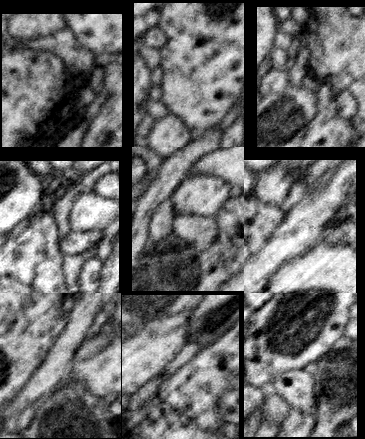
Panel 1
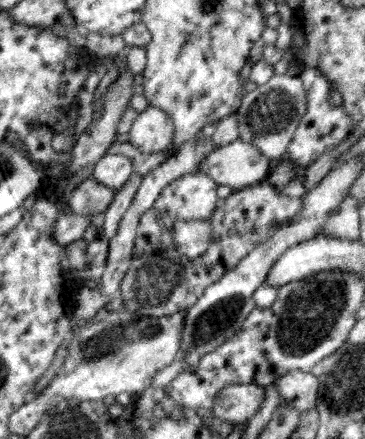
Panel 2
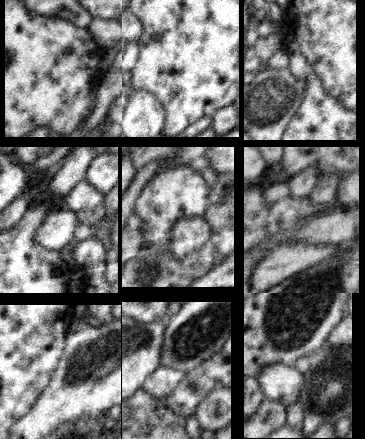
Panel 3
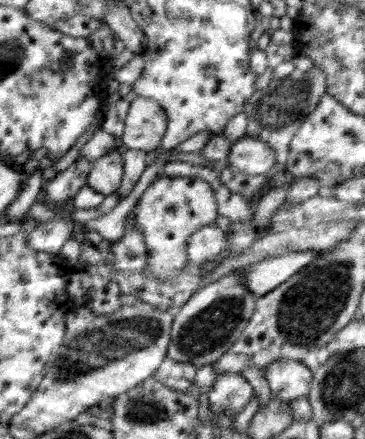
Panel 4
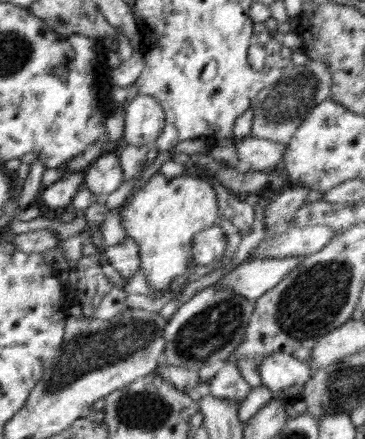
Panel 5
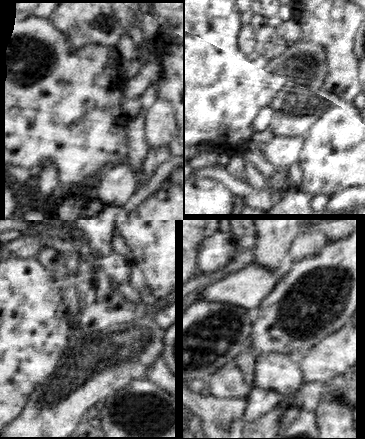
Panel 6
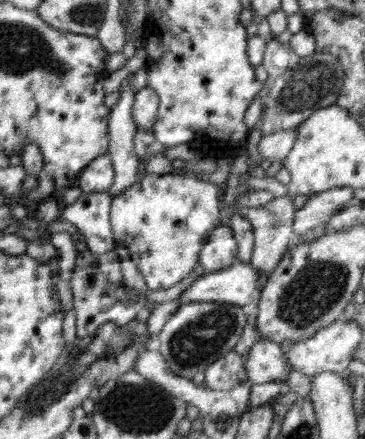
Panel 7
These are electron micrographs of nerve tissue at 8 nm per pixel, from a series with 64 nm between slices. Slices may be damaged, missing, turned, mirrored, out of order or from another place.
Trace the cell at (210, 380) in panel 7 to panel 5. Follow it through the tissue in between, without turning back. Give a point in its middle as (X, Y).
(227, 384)

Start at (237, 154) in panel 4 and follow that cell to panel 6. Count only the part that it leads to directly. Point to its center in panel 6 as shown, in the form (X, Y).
(279, 151)

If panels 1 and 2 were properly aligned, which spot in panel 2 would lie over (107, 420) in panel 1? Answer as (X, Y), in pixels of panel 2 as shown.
(108, 421)

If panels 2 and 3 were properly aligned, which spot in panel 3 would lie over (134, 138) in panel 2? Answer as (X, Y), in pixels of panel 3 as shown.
(129, 128)

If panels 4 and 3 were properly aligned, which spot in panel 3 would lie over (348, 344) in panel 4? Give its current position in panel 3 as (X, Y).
(335, 343)

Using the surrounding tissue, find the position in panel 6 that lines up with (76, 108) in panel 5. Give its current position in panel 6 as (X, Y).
(91, 118)

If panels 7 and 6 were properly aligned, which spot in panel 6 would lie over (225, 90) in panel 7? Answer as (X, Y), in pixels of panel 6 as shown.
(238, 91)

